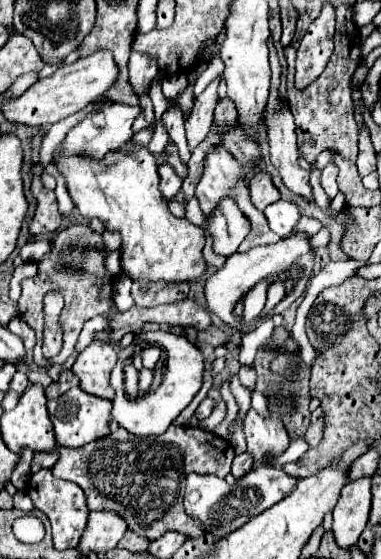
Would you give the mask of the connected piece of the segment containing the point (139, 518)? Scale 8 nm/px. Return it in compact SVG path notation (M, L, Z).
M170 425L166 433L150 435L150 437L138 437L138 435L130 435L130 431L126 431L126 429L118 429L108 437L88 443L86 447L58 447L58 461L52 467L52 473L58 479L68 479L78 485L82 481L80 487L86 493L90 511L96 511L96 509L98 511L102 511L102 509L116 511L126 519L128 529L154 541L154 539L162 537L168 529L188 533L190 537L202 537L206 533L206 531L202 531L202 527L198 527L198 523L194 523L194 519L190 519L190 515L186 515L186 511L182 507L186 475L196 471L196 473L214 473L218 477L226 477L230 473L232 459L234 459L234 447L230 445L230 441L226 441L210 431L204 431L200 427Z

